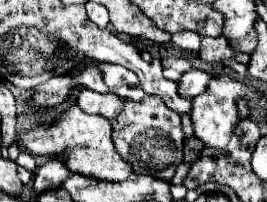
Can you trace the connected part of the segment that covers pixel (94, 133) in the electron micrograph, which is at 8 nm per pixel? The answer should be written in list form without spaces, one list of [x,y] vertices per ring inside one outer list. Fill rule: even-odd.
[[[73,106],[57,122],[31,124],[31,128],[27,128],[23,134],[23,144],[27,146],[27,152],[31,152],[33,156],[53,158],[53,156],[65,152],[67,166],[71,172],[79,172],[79,174],[95,178],[95,180],[123,182],[127,176],[131,176],[133,168],[117,154],[113,140],[111,140],[111,132],[113,132],[113,128],[105,118],[97,118],[93,114],[79,110],[79,106]]]

